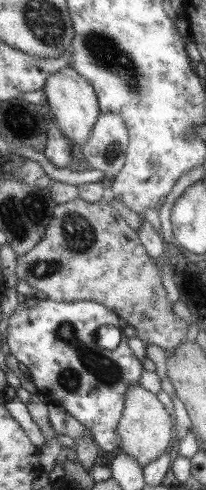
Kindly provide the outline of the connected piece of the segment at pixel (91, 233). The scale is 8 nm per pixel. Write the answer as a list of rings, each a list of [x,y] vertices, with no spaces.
[[[109,196],[103,197],[98,202],[87,202],[79,197],[76,200],[69,201],[68,203],[57,204],[56,208],[52,212],[50,223],[48,223],[48,227],[46,227],[46,235],[38,241],[36,247],[33,247],[28,251],[28,253],[24,253],[24,255],[18,255],[16,257],[16,275],[18,279],[24,279],[28,284],[30,284],[34,289],[43,291],[46,293],[46,297],[50,298],[52,301],[59,302],[77,302],[77,301],[96,301],[100,302],[100,304],[104,304],[107,306],[109,310],[113,310],[119,315],[119,318],[125,319],[128,326],[136,328],[138,331],[139,338],[145,343],[151,343],[152,345],[158,345],[158,347],[162,347],[162,349],[166,351],[174,350],[180,344],[187,341],[186,333],[188,331],[188,323],[186,321],[182,321],[180,317],[174,313],[174,310],[170,311],[170,305],[168,305],[168,297],[166,297],[166,289],[162,287],[164,281],[162,281],[159,276],[158,266],[156,265],[156,260],[152,259],[150,255],[148,255],[147,249],[144,249],[143,243],[140,243],[140,239],[138,239],[138,235],[136,235],[136,231],[134,228],[130,229],[128,225],[126,225],[126,221],[122,219],[122,216],[118,215],[116,211],[114,211],[114,207],[110,204]]]

